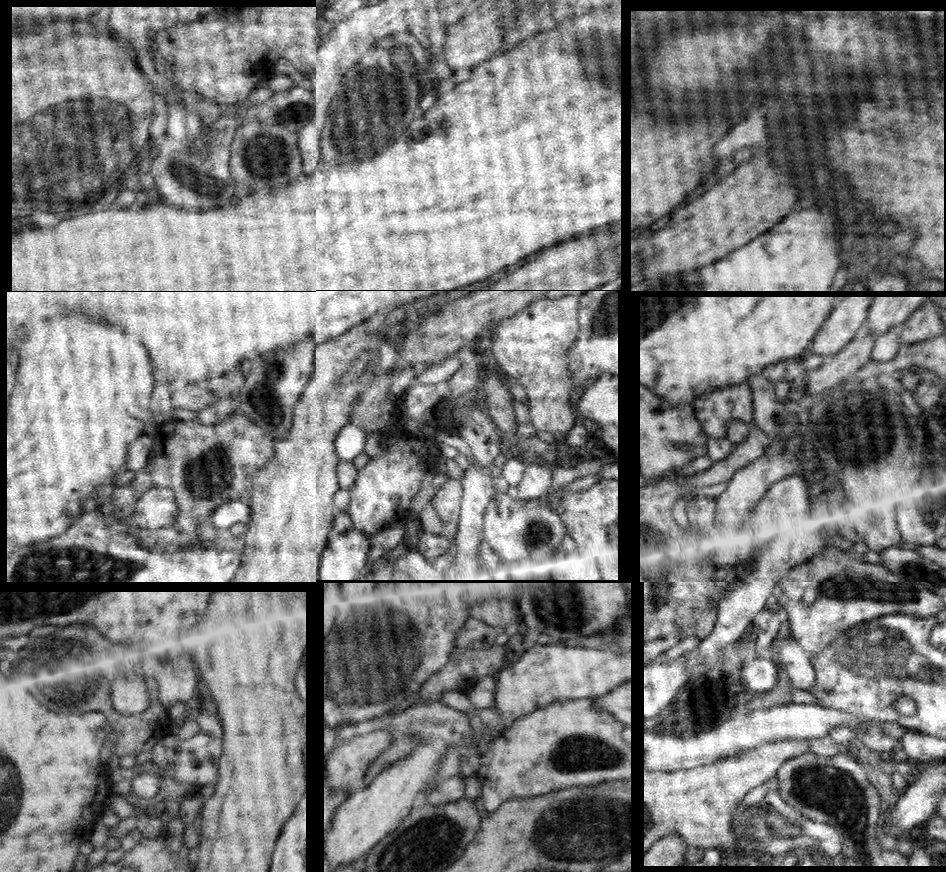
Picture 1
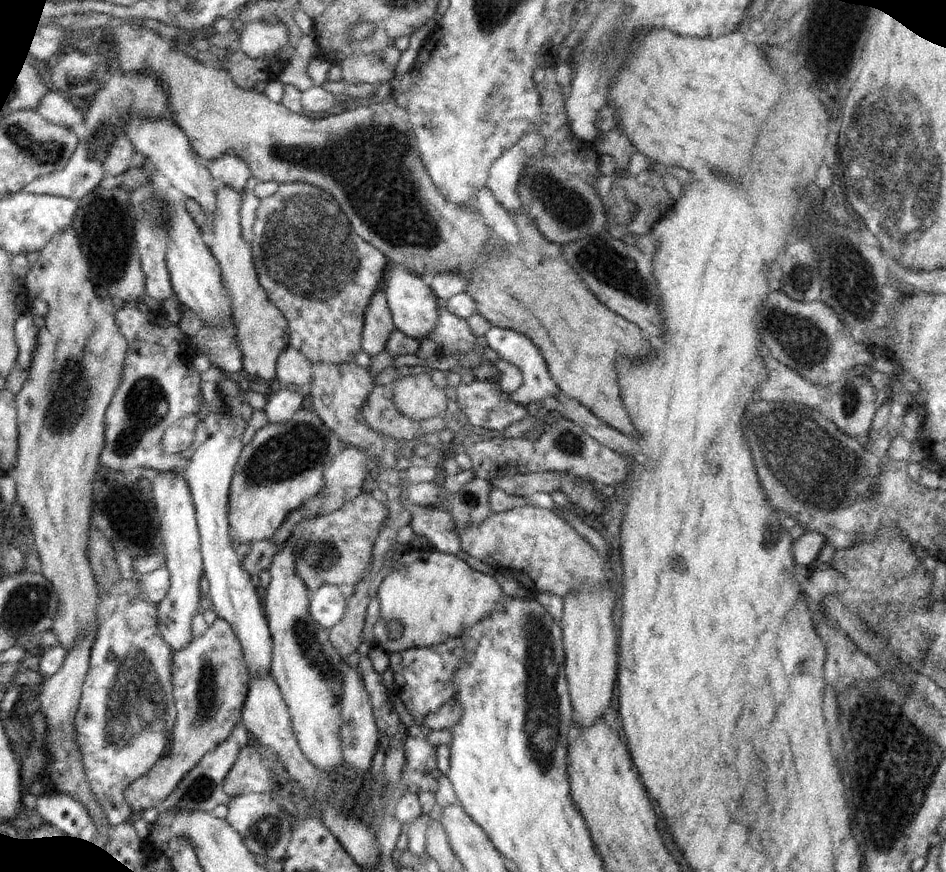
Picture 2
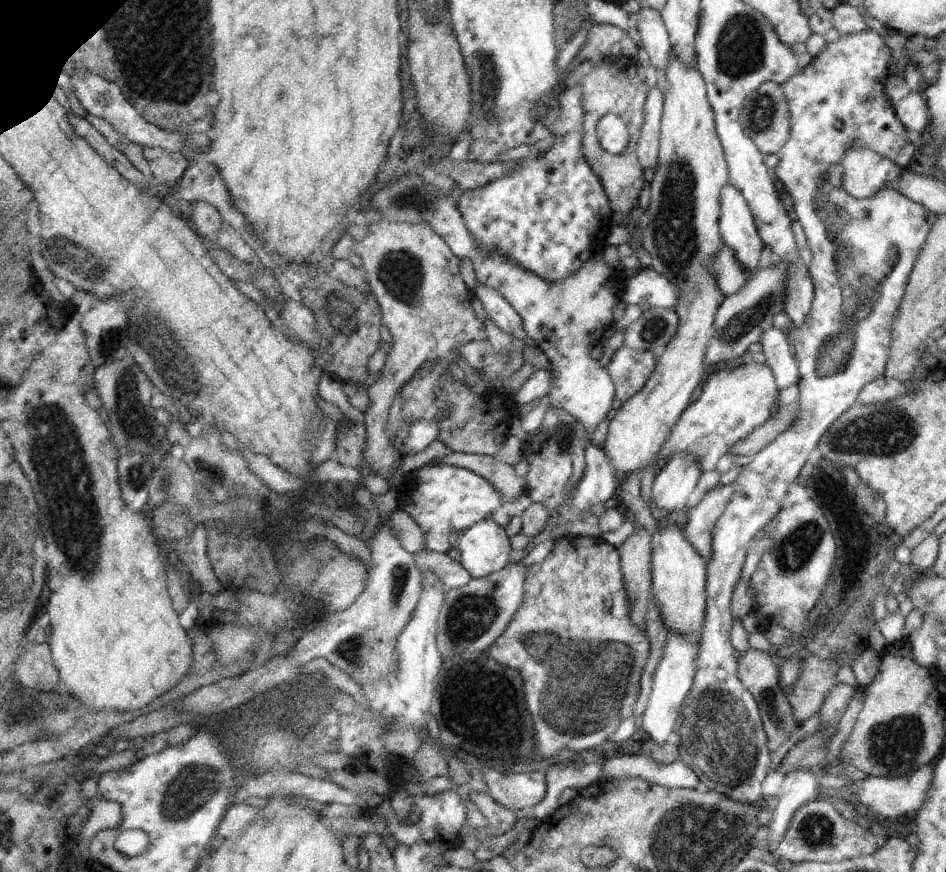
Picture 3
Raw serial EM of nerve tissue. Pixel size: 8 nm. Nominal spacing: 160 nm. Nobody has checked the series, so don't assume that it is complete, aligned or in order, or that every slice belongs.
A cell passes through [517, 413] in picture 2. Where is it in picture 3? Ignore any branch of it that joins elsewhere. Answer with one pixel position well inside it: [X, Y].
[443, 497]

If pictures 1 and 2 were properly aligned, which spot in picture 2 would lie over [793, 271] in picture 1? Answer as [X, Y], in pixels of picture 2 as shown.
[522, 805]

